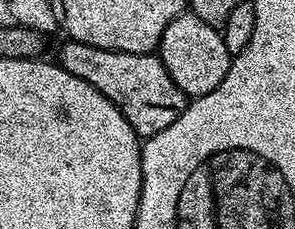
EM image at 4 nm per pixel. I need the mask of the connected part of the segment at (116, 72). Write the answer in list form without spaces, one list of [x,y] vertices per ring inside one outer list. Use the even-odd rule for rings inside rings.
[[[65,40],[61,51],[55,55],[57,65],[62,66],[71,76],[79,76],[79,80],[87,80],[93,90],[103,92],[119,112],[131,124],[131,128],[142,139],[155,136],[155,132],[163,132],[167,124],[175,124],[187,105],[187,96],[171,80],[167,68],[161,63],[156,53],[132,54],[131,52],[115,52],[95,48],[91,44]]]

